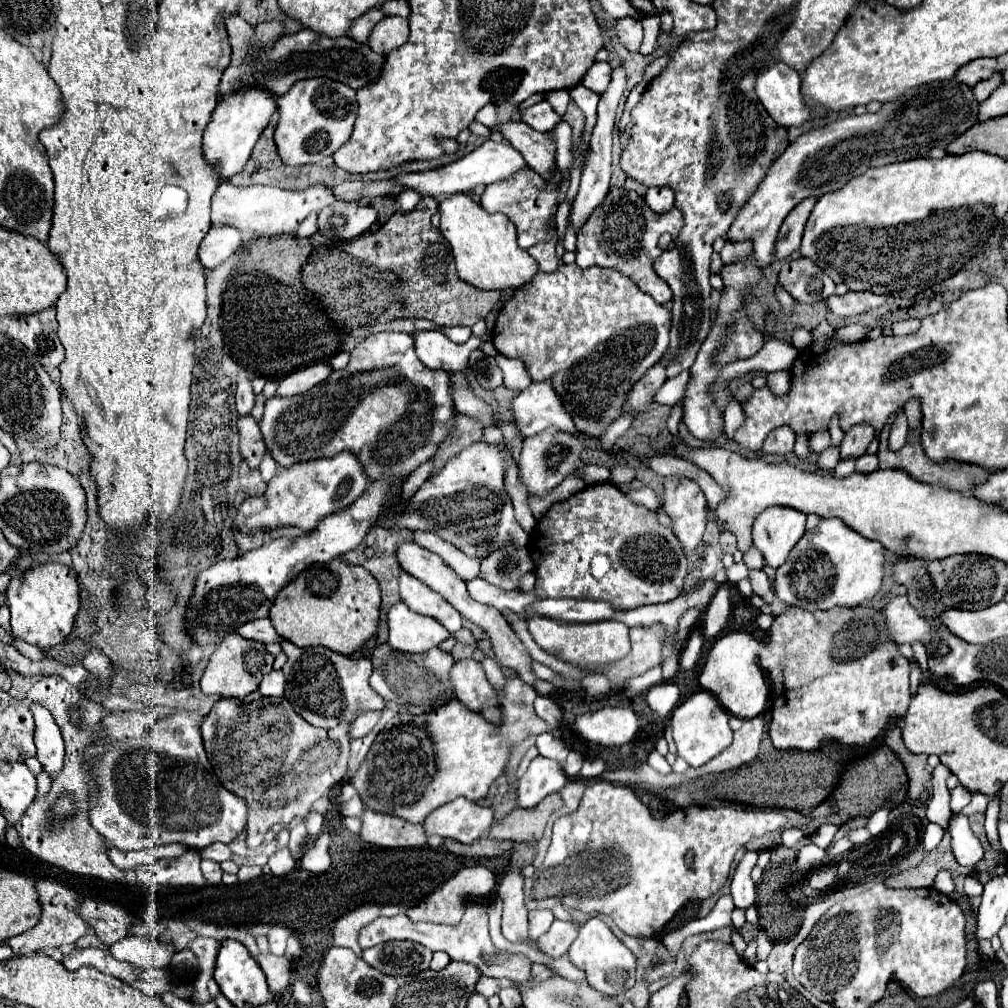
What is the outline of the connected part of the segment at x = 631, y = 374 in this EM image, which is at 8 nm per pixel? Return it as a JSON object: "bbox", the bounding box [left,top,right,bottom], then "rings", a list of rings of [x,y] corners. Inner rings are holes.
{"bbox":[492,263,670,435],"rings":[[[562,263],[554,273],[536,273],[528,285],[516,289],[496,319],[492,343],[504,357],[524,361],[532,381],[552,379],[574,423],[582,431],[596,435],[618,419],[616,411],[620,411],[620,403],[624,403],[624,391],[628,391],[652,363],[662,359],[668,349],[668,331],[670,311],[642,293],[626,275],[604,267],[580,269],[576,263]]]}

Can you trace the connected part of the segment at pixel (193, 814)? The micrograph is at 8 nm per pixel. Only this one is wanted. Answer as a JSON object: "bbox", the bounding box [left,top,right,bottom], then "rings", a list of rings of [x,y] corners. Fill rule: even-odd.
{"bbox":[88,709,248,851],"rings":[[[180,709],[166,719],[152,719],[152,715],[136,711],[114,713],[106,717],[106,745],[88,747],[92,773],[98,785],[98,793],[92,797],[90,823],[110,845],[124,851],[166,843],[182,843],[186,847],[204,849],[216,841],[230,843],[244,831],[248,805],[242,797],[226,791],[216,779],[204,753],[200,721],[200,715]]]}

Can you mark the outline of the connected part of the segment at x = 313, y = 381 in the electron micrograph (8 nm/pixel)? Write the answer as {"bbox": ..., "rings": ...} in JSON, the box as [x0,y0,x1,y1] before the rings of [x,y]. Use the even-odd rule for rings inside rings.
{"bbox":[276,363,332,397],"rings":[[[322,363],[304,367],[300,371],[294,371],[292,375],[288,375],[280,383],[276,395],[278,397],[296,397],[296,395],[302,395],[302,393],[310,391],[312,387],[316,387],[318,383],[326,381],[330,373],[332,373],[332,367],[330,365],[322,365]]]}

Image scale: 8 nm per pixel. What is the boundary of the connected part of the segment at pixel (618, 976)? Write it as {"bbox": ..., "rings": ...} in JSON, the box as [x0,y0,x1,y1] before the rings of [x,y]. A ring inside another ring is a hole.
{"bbox":[566,917,636,995],"rings":[[[598,917],[588,919],[582,927],[580,933],[576,937],[576,941],[572,943],[572,947],[568,949],[566,957],[570,959],[572,965],[576,965],[578,969],[586,971],[588,983],[604,993],[604,995],[620,995],[624,991],[628,991],[634,985],[634,969],[636,969],[636,957],[630,953],[630,949],[610,931],[610,927],[600,921]]]}

